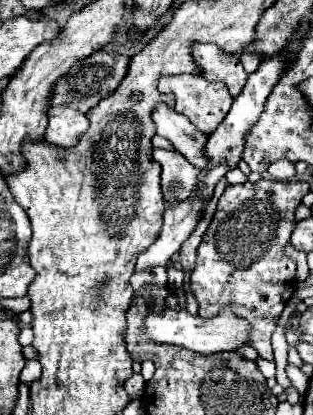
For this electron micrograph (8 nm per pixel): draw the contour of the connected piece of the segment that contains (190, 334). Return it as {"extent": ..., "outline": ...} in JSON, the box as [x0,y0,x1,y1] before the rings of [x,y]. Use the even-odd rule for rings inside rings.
{"extent":[145,306,249,354],"outline":[[[231,306],[221,308],[221,314],[213,318],[201,318],[199,314],[193,316],[187,310],[171,310],[167,308],[163,314],[149,314],[145,318],[145,332],[151,340],[161,342],[161,344],[175,344],[189,348],[199,354],[215,354],[215,352],[225,352],[225,350],[239,350],[249,346],[249,322],[243,318],[237,318],[231,310]]]}

